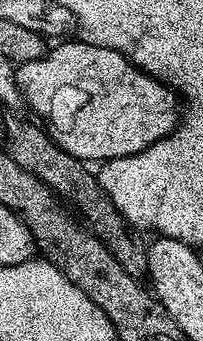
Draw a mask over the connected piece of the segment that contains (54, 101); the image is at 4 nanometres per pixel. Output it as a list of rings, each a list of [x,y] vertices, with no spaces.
[[[81,39],[70,40],[55,44],[58,46],[55,49],[53,46],[40,59],[19,65],[16,69],[19,94],[30,104],[31,111],[39,117],[37,120],[63,151],[71,153],[83,163],[105,163],[136,155],[178,128],[180,101],[170,86],[143,73],[120,51],[91,45]]]

